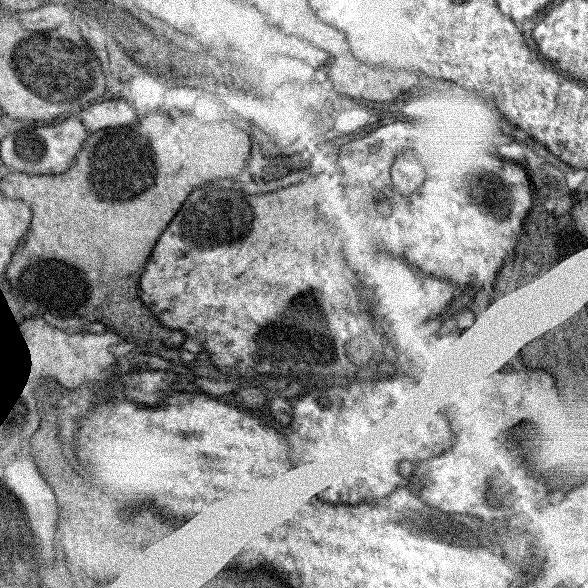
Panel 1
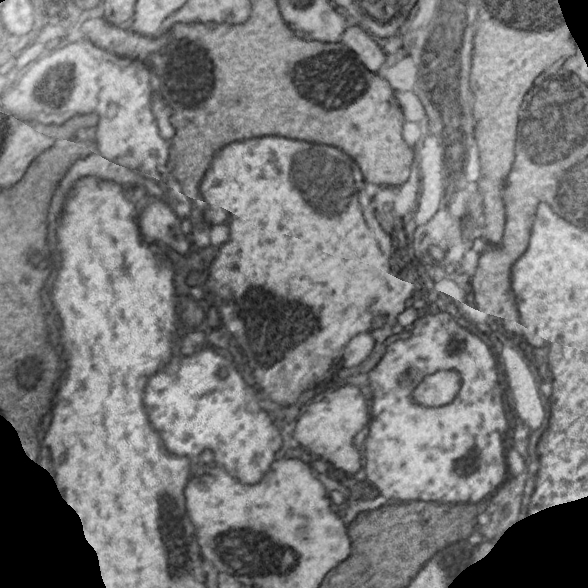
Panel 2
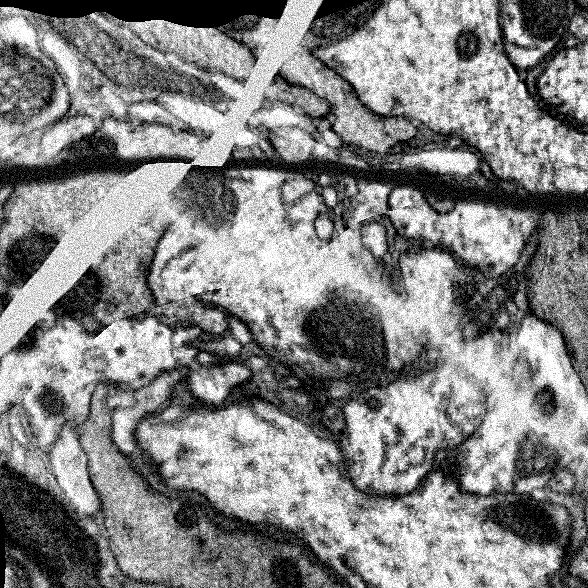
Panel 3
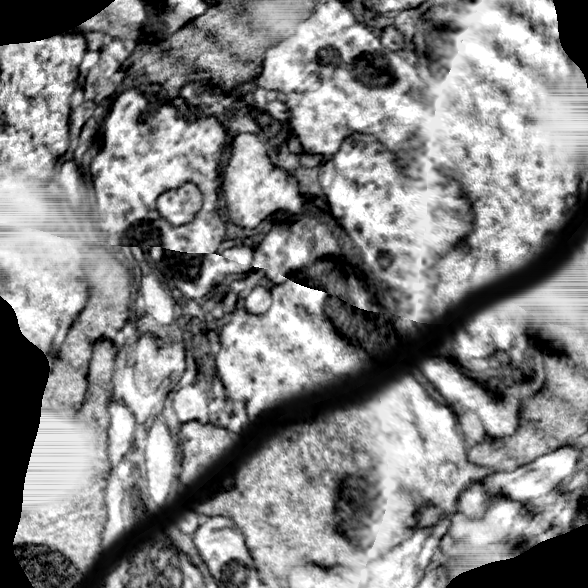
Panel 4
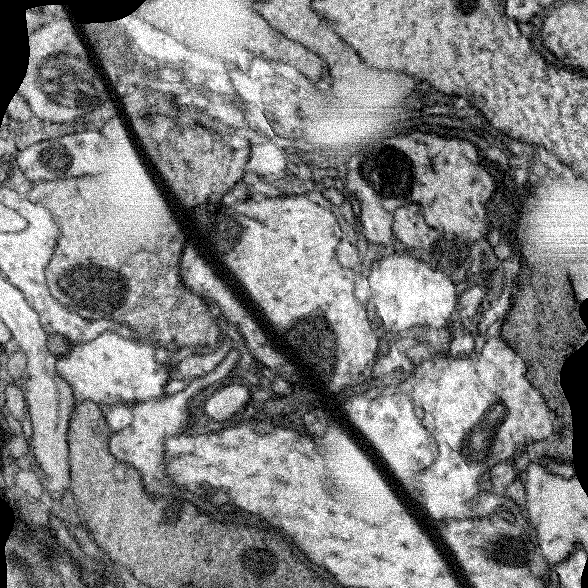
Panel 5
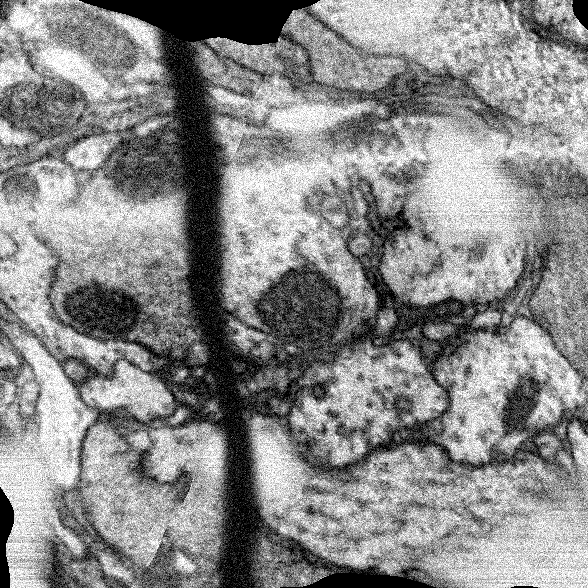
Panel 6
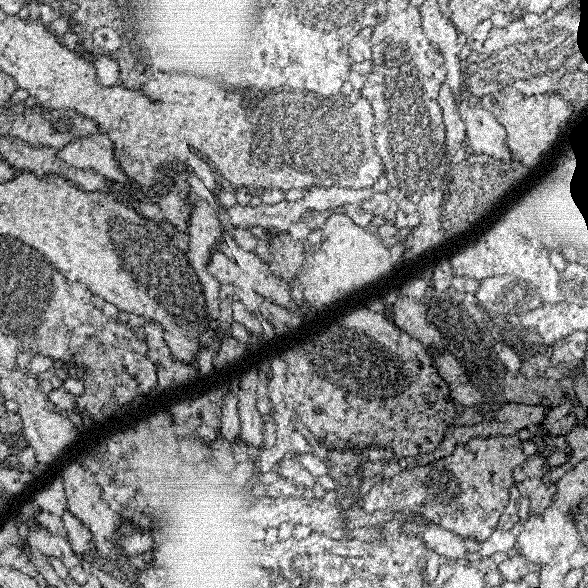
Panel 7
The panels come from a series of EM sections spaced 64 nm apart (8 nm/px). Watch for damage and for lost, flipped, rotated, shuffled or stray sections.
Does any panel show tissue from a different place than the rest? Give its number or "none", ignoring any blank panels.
7

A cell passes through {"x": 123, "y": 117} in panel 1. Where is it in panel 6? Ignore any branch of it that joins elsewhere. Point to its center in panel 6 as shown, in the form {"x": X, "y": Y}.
{"x": 87, "y": 154}

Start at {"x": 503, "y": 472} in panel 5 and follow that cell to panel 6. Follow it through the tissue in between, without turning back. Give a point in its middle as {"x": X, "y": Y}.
{"x": 547, "y": 442}

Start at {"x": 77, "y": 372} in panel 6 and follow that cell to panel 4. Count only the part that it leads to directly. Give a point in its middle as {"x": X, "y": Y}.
{"x": 430, "y": 516}

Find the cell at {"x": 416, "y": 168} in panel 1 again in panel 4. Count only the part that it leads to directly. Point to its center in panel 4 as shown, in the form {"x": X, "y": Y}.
{"x": 178, "y": 207}

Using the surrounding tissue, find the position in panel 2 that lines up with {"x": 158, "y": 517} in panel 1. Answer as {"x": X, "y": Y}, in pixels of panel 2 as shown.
{"x": 39, "y": 286}

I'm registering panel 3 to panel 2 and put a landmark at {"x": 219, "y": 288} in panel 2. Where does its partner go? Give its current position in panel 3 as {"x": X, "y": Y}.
{"x": 288, "y": 361}

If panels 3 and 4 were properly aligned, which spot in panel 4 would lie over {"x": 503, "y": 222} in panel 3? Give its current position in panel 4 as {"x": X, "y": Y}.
{"x": 187, "y": 130}

